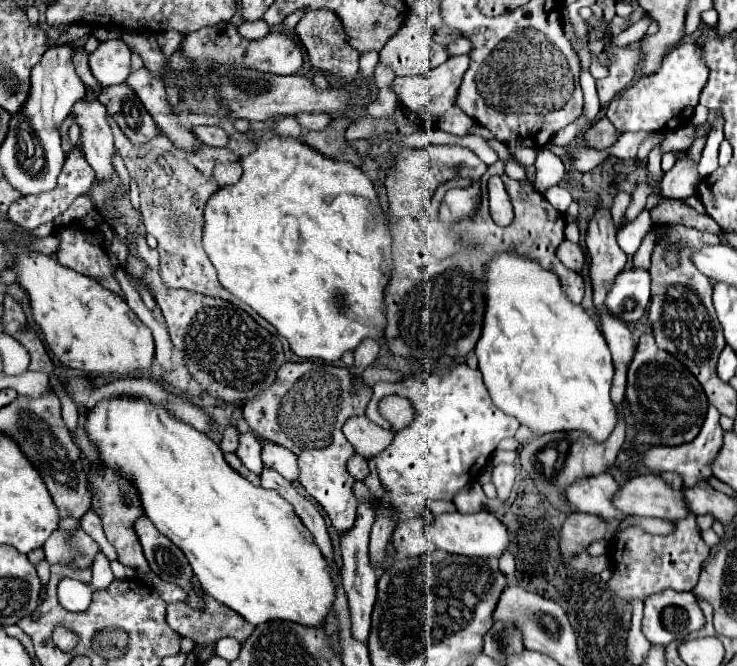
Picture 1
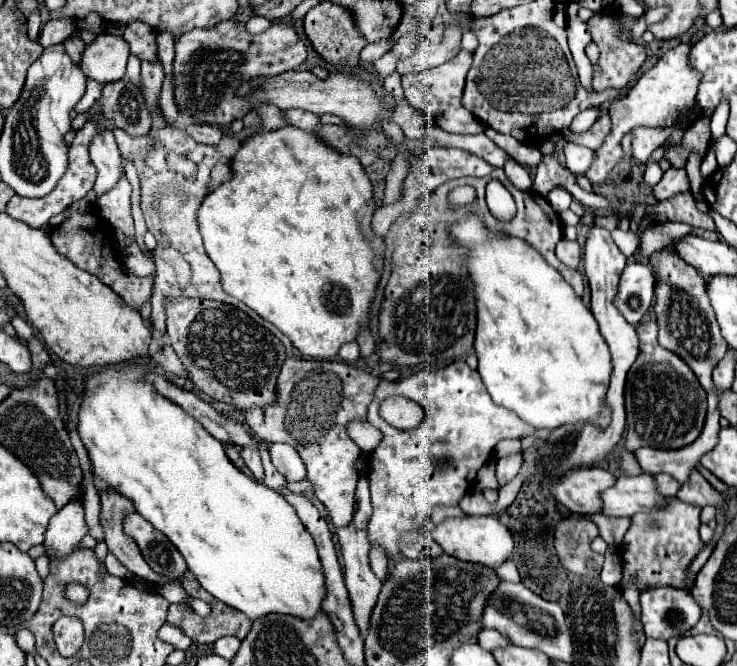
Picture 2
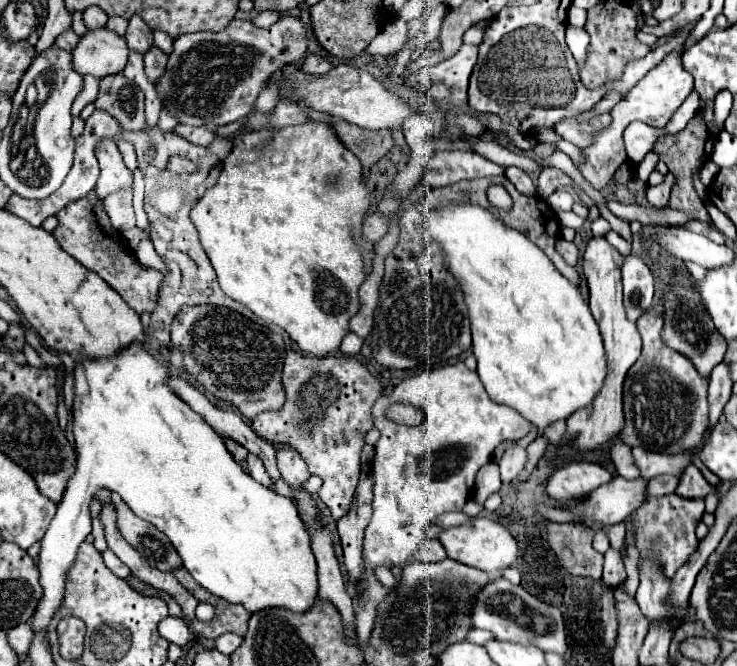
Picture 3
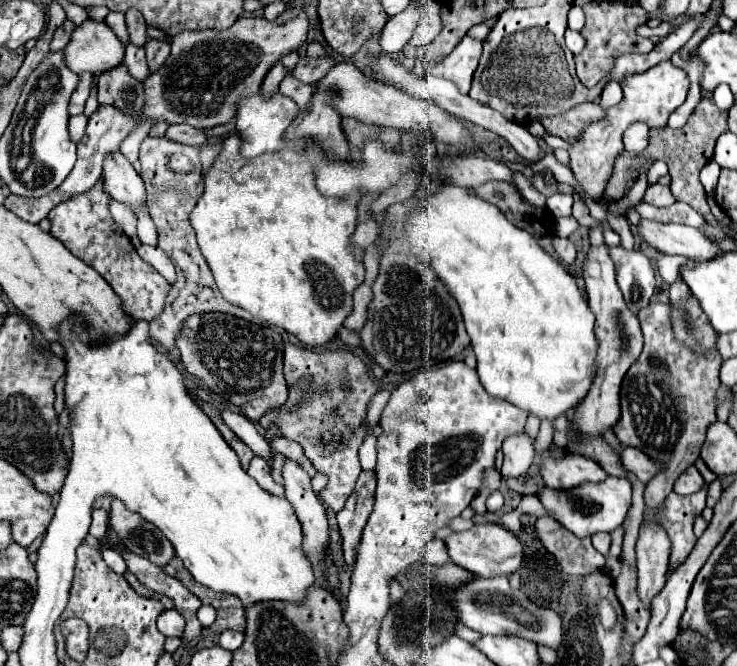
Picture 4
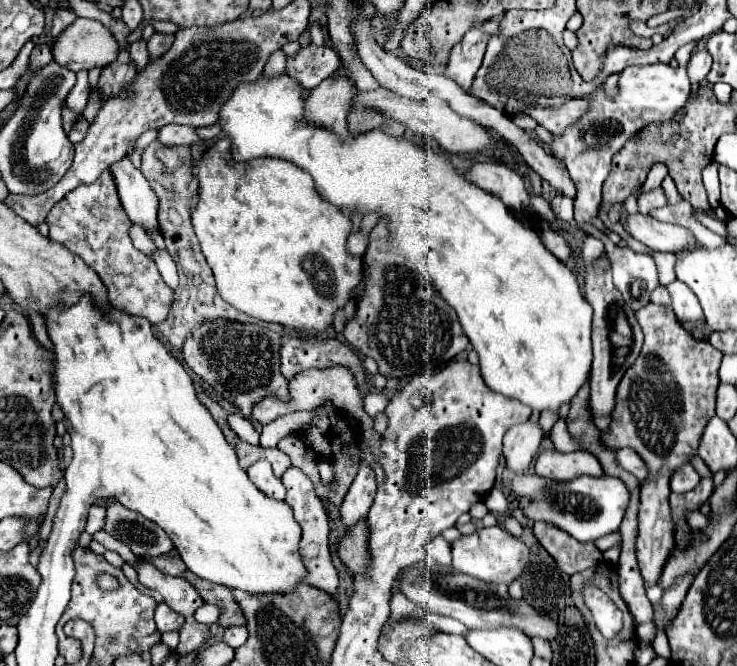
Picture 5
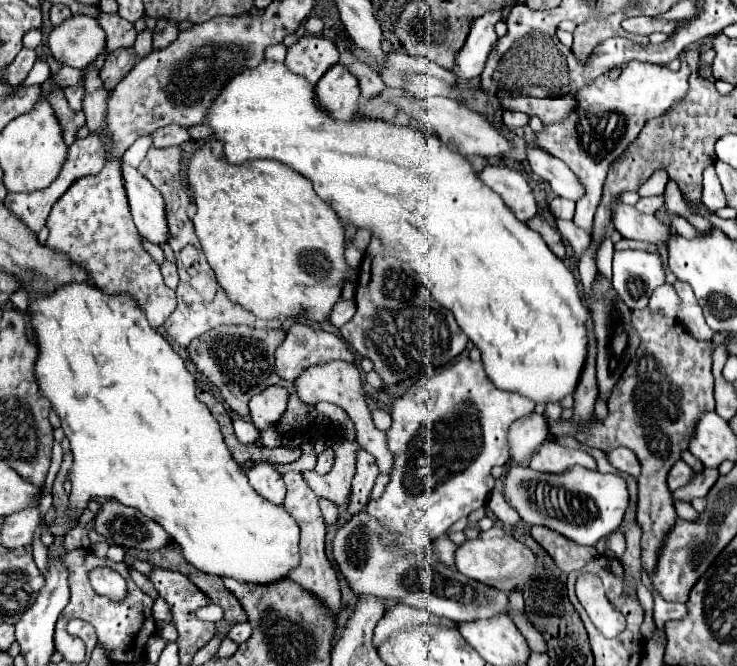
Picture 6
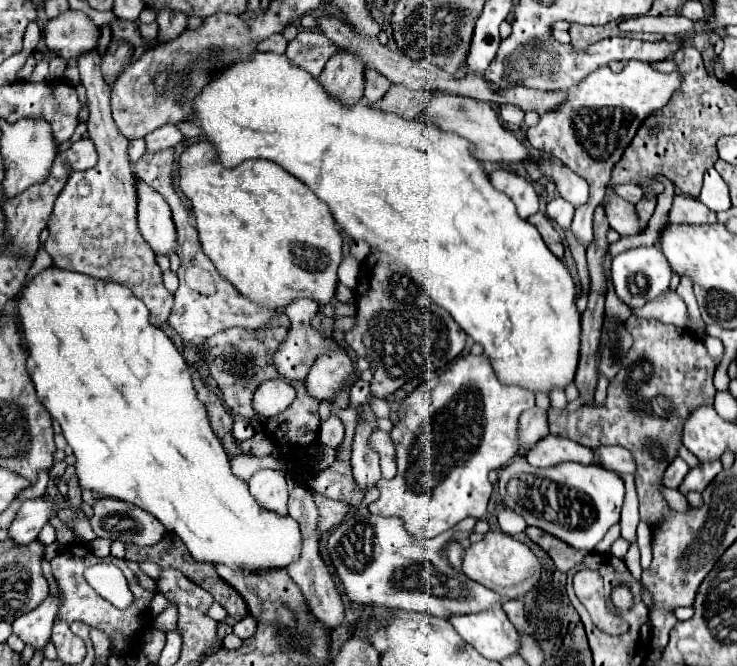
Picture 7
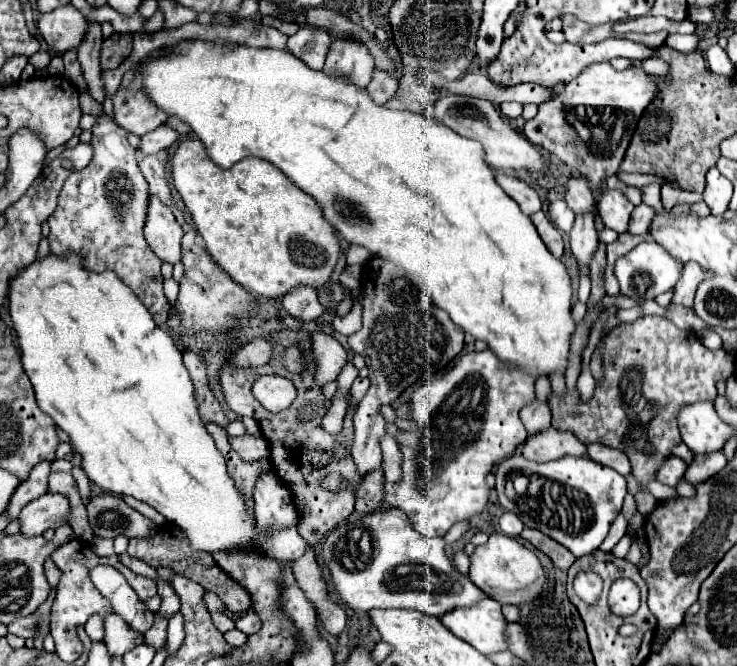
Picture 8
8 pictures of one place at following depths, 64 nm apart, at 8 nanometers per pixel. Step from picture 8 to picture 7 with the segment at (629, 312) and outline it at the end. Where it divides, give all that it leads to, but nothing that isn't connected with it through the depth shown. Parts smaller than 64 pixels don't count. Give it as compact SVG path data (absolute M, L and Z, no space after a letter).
M666 290L664 294L660 294L658 298L650 300L642 310L634 308L632 310L636 316L642 318L656 318L660 322L668 322L668 324L676 324L680 328L686 326L686 304L680 300L680 296L674 290Z

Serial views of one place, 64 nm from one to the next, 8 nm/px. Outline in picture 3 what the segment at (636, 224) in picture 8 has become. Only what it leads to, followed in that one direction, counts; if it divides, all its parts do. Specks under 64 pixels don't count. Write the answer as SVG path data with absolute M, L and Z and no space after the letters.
M668 172L664 176L664 182L658 184L658 186L652 186L648 188L646 196L648 196L648 202L656 208L664 208L668 204L668 198L670 198L670 192L672 192L672 186L676 184L676 176L672 172Z

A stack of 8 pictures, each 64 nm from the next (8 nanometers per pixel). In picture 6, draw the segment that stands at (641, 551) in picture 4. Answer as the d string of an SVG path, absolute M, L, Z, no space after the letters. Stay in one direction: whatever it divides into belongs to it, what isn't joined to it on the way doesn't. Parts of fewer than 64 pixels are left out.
M648 308L636 310L632 322L640 334L640 352L624 370L612 396L608 400L608 418L604 422L592 422L590 426L574 426L572 422L552 422L550 432L554 436L574 436L582 444L610 452L612 448L630 448L640 464L642 474L638 478L638 524L642 528L642 566L650 576L658 564L660 550L672 526L676 524L674 502L666 484L670 468L680 460L680 454L688 450L692 432L698 418L704 412L714 410L714 376L712 376L712 342L700 342L684 332L682 324L650 312Z

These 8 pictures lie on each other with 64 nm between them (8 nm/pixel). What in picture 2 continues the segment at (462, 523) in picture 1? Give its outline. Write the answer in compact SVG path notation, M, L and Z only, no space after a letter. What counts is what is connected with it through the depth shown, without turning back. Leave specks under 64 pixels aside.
M462 516L462 518L444 520L444 522L436 524L436 528L432 530L432 538L442 546L442 550L446 554L458 556L460 560L468 560L468 562L480 562L480 564L492 566L492 568L496 568L504 560L508 560L514 550L512 534L494 516Z

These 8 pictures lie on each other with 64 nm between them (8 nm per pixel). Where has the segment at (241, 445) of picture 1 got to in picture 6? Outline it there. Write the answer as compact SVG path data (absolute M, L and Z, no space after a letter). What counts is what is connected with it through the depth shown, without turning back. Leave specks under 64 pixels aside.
M260 462L256 466L252 466L248 470L248 480L250 480L250 486L266 500L274 502L274 504L282 504L284 496L286 496L286 488L284 488L284 480L282 480L282 474L266 464L266 462Z

